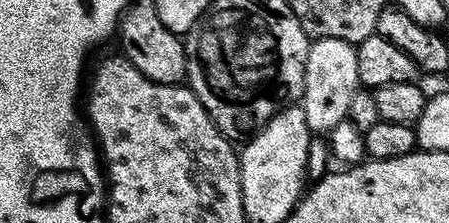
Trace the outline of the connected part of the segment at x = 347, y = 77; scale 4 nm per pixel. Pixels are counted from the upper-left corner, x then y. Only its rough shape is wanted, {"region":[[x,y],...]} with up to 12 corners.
{"region":[[356,45],[309,47],[299,105],[310,131],[346,121],[359,89]]}

